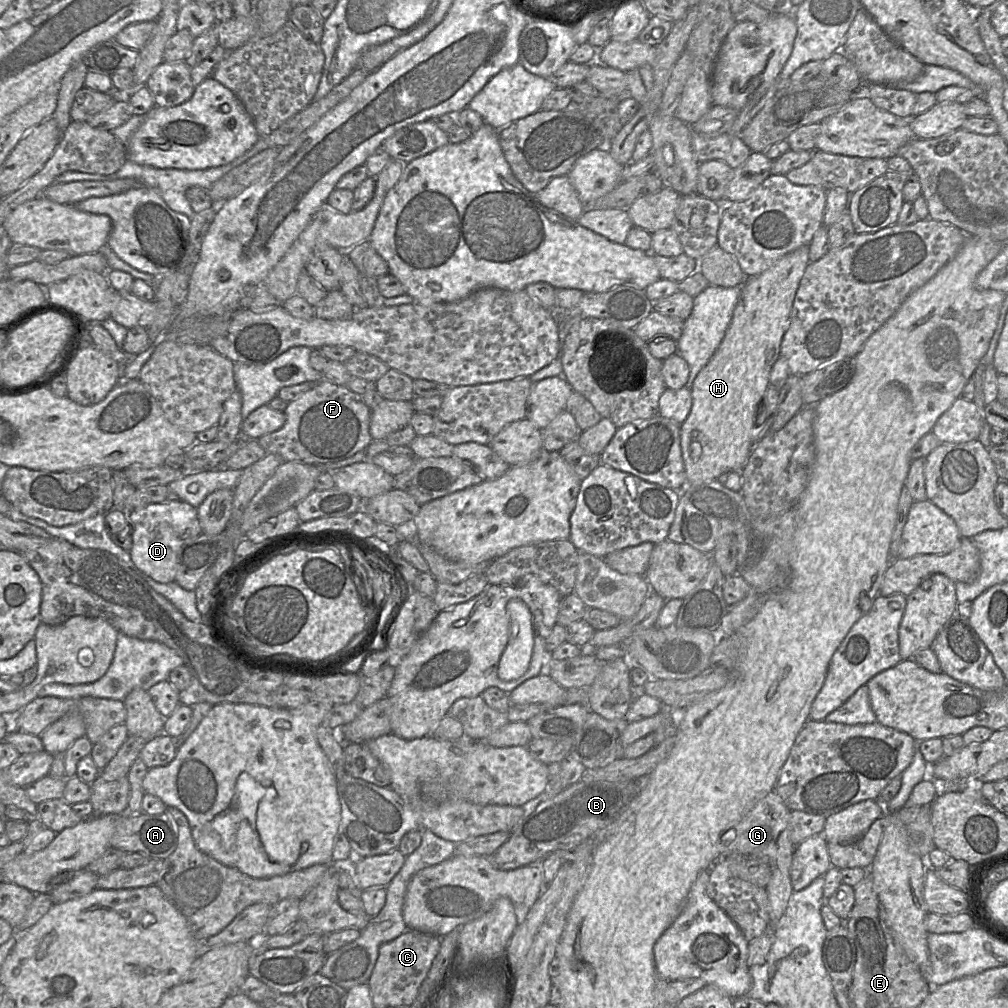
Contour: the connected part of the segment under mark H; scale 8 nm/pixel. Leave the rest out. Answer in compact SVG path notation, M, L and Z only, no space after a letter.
M804 245L742 284L721 343L693 381L692 407L680 425L687 485L716 480L728 471L741 471L746 463L756 444L756 414L762 414L762 397L770 385L770 371L780 356L793 301L809 262L809 245Z

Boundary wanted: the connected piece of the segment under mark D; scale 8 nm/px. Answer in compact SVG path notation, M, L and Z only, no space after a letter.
M181 500L152 503L128 512L128 518L133 540L129 553L136 567L157 582L175 581L180 549L187 540L202 534L197 508Z

